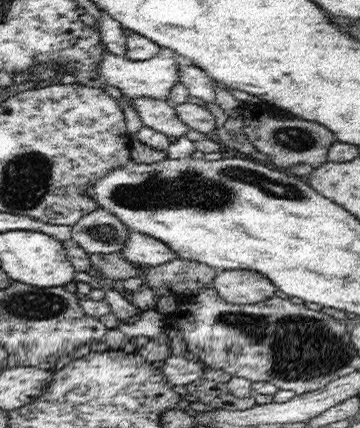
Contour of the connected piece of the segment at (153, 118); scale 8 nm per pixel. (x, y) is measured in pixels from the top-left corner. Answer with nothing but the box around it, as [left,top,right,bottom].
[134,96,190,138]

